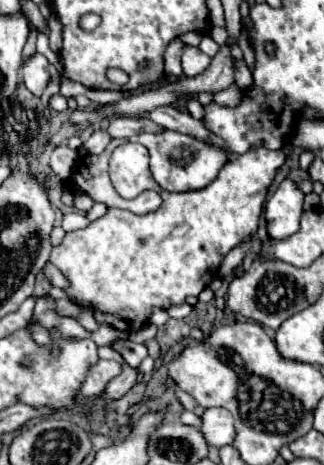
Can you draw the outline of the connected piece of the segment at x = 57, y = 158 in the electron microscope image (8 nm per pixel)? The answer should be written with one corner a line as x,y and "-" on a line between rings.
58,146
56,150
52,152
50,166
52,166
52,170
54,170
54,174
56,174
58,178
68,178
70,170
74,169
78,158
78,151
72,151
72,149
66,146

